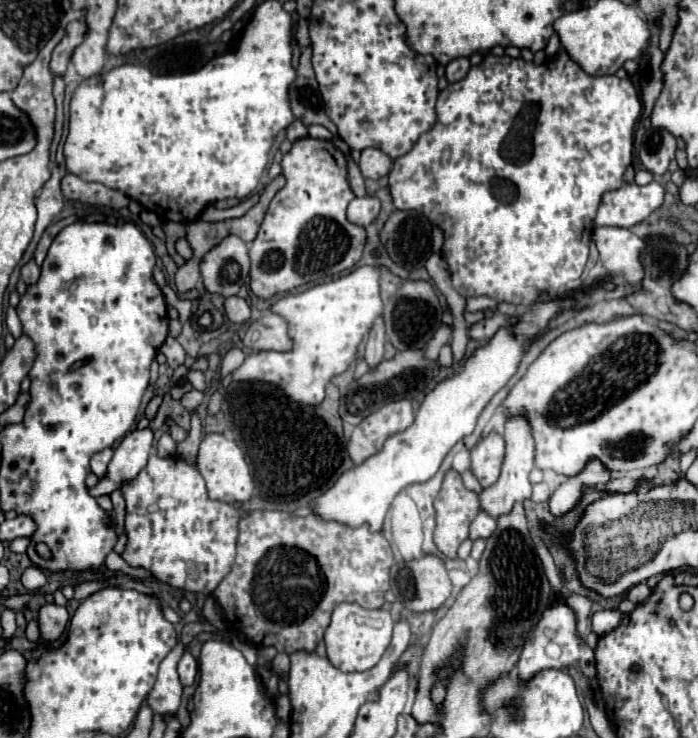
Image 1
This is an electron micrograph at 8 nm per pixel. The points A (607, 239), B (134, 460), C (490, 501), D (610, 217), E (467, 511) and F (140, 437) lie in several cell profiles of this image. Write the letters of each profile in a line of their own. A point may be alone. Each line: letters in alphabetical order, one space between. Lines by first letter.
A
B F
C
D
E

